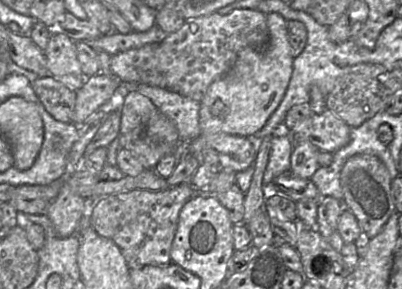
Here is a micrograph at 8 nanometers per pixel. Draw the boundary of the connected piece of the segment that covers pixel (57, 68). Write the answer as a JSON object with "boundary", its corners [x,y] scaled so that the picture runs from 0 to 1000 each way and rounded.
{"boundary":[[[129,107],[109,190],[124,260],[177,311],[199,311],[214,263],[194,211],[182,138],[154,111]]]}

